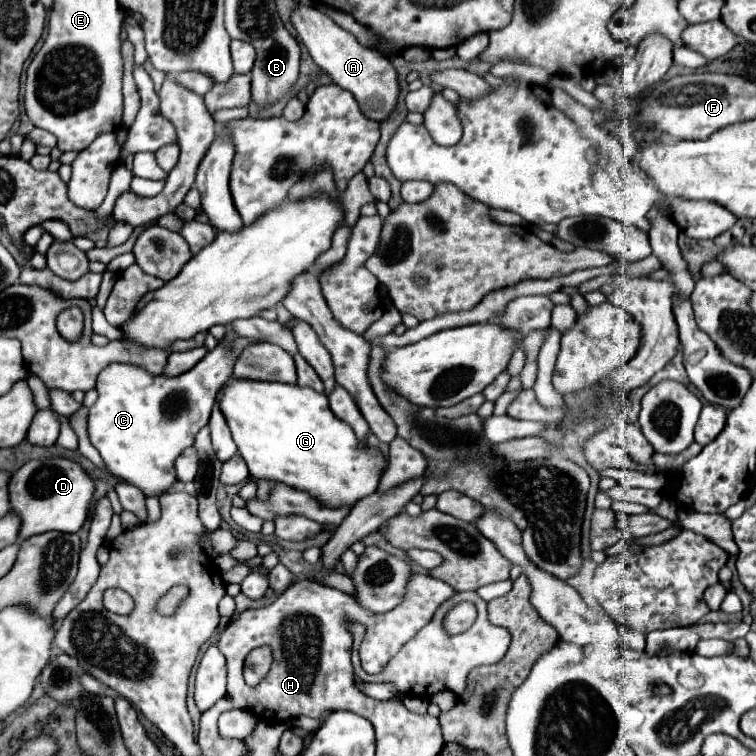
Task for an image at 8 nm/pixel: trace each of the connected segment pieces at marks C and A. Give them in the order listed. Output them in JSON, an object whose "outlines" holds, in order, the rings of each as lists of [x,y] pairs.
{"outlines":[[[[236,338],[230,344],[218,344],[192,370],[174,378],[152,376],[142,366],[134,366],[134,364],[108,364],[98,376],[98,384],[96,384],[98,400],[89,409],[88,415],[88,436],[92,446],[100,452],[106,470],[114,474],[116,478],[120,478],[122,482],[128,482],[140,488],[146,498],[164,494],[176,482],[174,460],[180,456],[184,448],[194,444],[198,430],[208,424],[212,406],[216,402],[216,394],[232,376],[234,362],[238,360],[240,352],[246,346],[252,346],[256,342],[262,342],[262,340]]],[[[296,2],[290,22],[294,30],[298,32],[300,40],[308,48],[312,60],[328,72],[328,76],[344,90],[350,90],[354,98],[358,100],[362,112],[370,120],[384,120],[392,114],[396,102],[398,102],[398,78],[394,66],[388,62],[386,56],[382,56],[374,48],[364,48],[358,44],[358,40],[344,28],[340,28],[332,18],[328,18],[324,12],[320,12],[314,6],[306,6]]]]}

